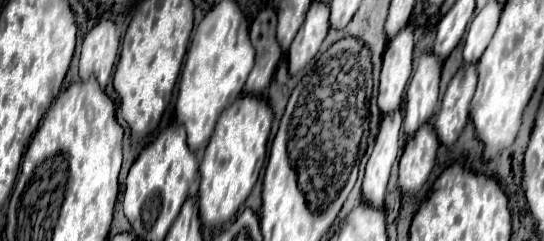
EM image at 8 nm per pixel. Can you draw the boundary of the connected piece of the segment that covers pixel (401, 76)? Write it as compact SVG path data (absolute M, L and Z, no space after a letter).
M408 25L386 47L380 75L380 93L378 93L378 107L384 115L400 109L404 87L412 73L412 51L414 51L412 35L414 35L412 27Z

